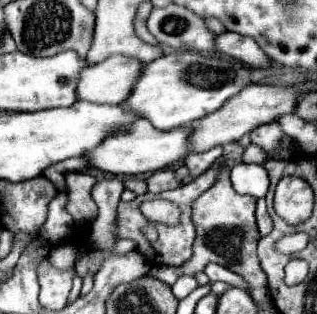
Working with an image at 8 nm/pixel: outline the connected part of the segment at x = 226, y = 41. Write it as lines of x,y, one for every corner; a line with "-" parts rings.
226,31
226,33
218,35
218,51
246,63
252,69
260,69
260,71
270,71
272,69
270,57
250,37

